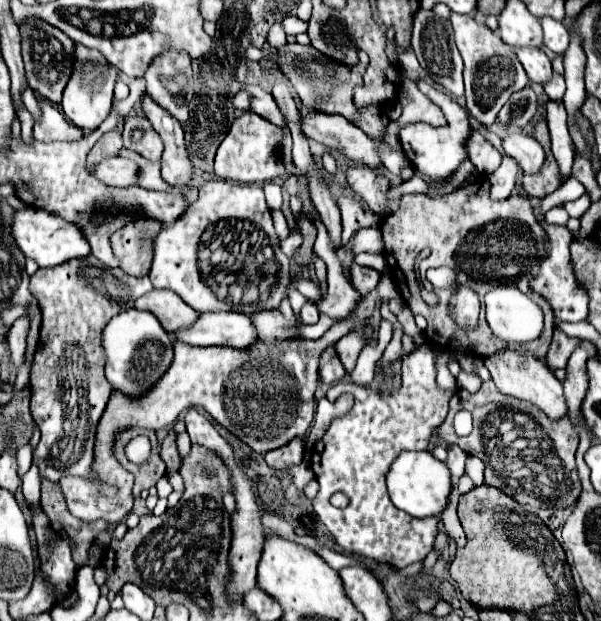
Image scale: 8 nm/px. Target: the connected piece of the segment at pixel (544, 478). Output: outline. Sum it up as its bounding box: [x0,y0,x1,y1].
[440,382,580,508]

